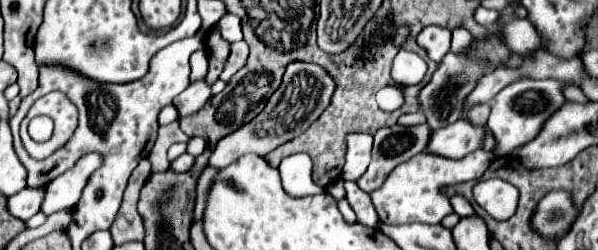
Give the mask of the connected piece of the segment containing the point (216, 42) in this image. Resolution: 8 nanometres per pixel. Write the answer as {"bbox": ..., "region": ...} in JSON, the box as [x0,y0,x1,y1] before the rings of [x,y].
{"bbox":[207,27,230,84],"region":[[[214,27],[207,36],[207,47],[210,48],[210,70],[208,70],[208,84],[214,84],[220,76],[220,70],[224,66],[224,60],[230,52],[230,44],[220,38],[217,29]]]}

